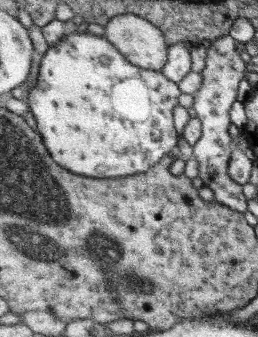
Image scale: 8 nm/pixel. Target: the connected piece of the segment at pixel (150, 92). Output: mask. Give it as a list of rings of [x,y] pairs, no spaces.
[[[69,30],[68,35],[64,37],[58,45],[49,47],[48,51],[43,55],[36,78],[35,86],[30,90],[28,106],[33,113],[35,119],[38,119],[38,131],[44,135],[46,147],[50,149],[54,161],[58,161],[62,167],[70,169],[72,173],[84,177],[100,177],[100,179],[117,178],[124,176],[133,176],[139,173],[144,173],[150,168],[153,168],[160,160],[177,151],[178,131],[174,127],[174,107],[178,105],[178,97],[180,97],[180,89],[176,81],[170,81],[162,72],[148,71],[133,64],[121,52],[118,47],[114,46],[108,38],[103,36],[96,37],[87,31],[84,33],[73,33]]]

